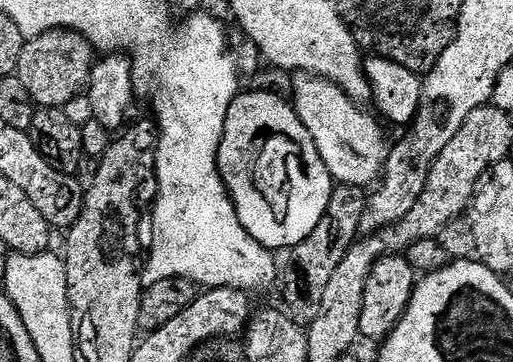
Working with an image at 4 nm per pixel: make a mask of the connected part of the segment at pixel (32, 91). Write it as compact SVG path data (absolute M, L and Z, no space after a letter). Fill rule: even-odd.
M49 28L44 34L27 39L16 75L37 107L63 109L72 98L85 93L95 63L96 49L87 36L70 28Z

